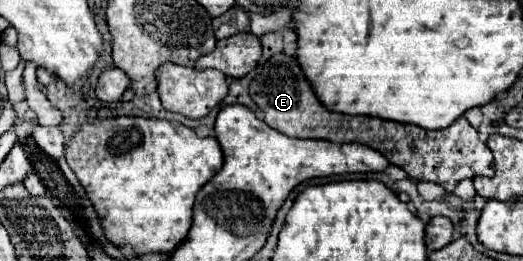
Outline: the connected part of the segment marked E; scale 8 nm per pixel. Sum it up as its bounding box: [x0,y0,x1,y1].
[249,52,493,192]

